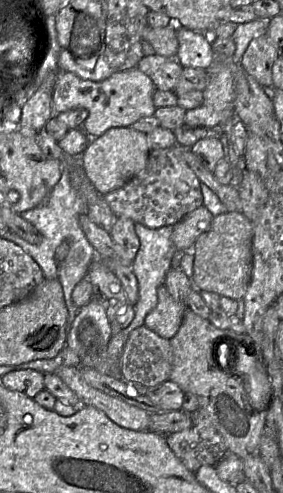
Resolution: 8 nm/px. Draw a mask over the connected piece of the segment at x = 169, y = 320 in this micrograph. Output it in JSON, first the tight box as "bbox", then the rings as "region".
{"bbox":[145,283,186,340],"region":[[[164,283],[158,289],[158,303],[147,315],[145,325],[160,337],[171,340],[177,334],[186,310],[186,303],[175,300]]]}

